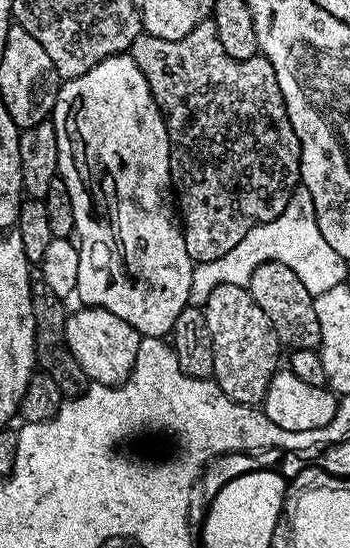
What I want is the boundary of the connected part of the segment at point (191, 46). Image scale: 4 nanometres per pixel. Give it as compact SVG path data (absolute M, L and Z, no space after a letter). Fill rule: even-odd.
M211 20L197 24L181 40L161 40L146 32L139 34L129 53L137 68L141 68L141 76L145 76L167 129L171 184L181 215L185 252L189 252L195 264L217 260L229 248L237 248L254 226L281 216L301 182L301 148L277 84L277 72L262 56L233 60L221 45Z

